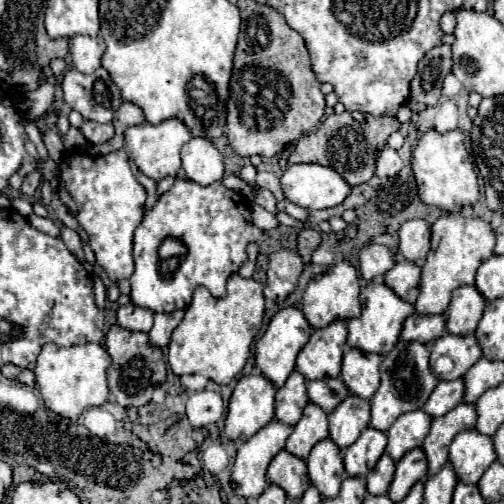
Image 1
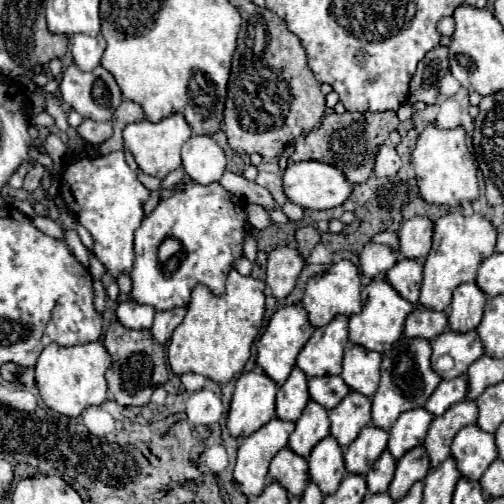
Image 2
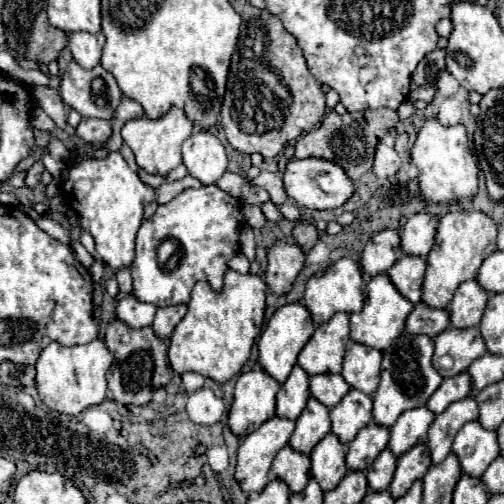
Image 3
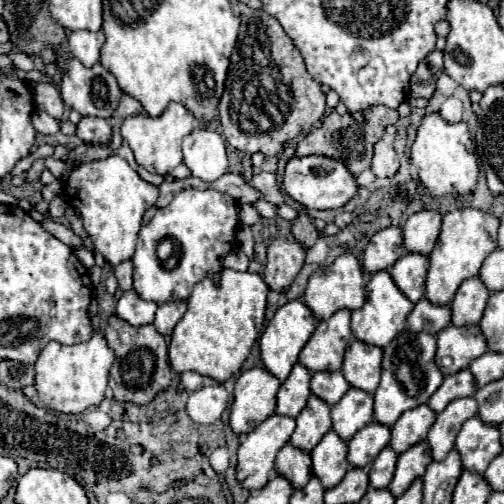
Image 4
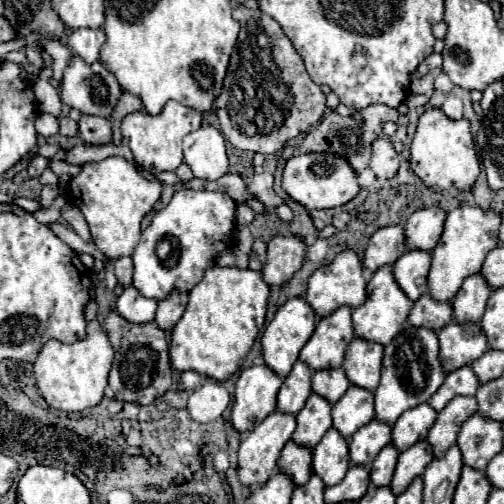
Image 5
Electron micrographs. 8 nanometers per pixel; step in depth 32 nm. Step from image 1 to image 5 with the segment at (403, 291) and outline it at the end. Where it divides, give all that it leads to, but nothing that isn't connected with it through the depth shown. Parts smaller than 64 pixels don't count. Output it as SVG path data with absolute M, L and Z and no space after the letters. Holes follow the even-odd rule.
M408 250L394 262L394 278L410 300L418 300L428 290L430 262L432 254L426 250Z

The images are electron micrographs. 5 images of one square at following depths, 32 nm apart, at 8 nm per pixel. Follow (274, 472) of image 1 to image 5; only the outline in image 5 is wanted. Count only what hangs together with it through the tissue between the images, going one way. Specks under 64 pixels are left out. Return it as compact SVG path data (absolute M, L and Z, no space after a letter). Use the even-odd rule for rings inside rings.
M290 440L280 454L280 464L278 468L288 474L294 484L304 484L304 480L308 480L308 476L312 474L312 448L300 446L294 440Z

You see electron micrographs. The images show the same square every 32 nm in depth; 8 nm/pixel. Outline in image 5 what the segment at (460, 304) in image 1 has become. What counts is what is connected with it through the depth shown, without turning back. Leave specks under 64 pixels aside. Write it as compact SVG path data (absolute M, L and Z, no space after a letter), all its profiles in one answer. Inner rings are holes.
M480 272L468 276L452 300L452 308L456 312L454 320L480 322L484 316L484 310L486 310L488 296L490 296L490 286L488 286L486 278Z

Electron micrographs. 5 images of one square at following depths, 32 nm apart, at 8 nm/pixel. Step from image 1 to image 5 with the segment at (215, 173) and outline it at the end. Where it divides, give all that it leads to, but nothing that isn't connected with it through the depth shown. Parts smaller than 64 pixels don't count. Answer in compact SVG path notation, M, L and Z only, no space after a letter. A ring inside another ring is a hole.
M202 122L202 126L184 138L184 162L190 166L196 178L220 180L228 174L226 140L222 132Z

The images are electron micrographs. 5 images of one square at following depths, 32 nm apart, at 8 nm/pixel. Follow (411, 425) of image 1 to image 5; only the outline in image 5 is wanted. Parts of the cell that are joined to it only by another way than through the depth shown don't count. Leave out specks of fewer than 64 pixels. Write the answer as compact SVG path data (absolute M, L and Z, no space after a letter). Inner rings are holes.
M420 404L404 412L392 426L392 444L398 448L398 452L404 452L416 444L416 440L424 440L436 422L436 416L438 412L430 404Z

